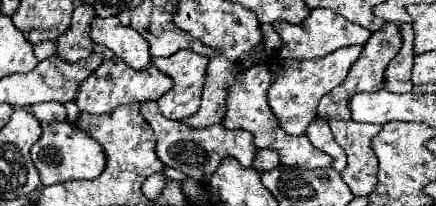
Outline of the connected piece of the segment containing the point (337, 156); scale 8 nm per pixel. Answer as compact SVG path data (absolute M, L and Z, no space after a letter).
M315 118L315 120L309 124L309 128L307 128L307 138L309 138L319 150L323 150L325 154L329 154L329 156L333 158L333 164L331 164L331 166L333 166L337 172L341 172L341 170L347 166L347 156L345 156L343 148L333 140L333 134L331 134L331 130L329 130L327 120Z

